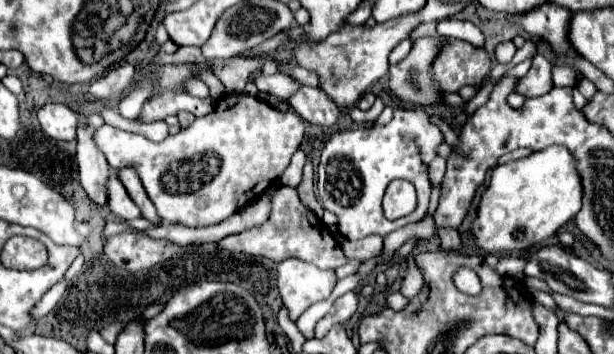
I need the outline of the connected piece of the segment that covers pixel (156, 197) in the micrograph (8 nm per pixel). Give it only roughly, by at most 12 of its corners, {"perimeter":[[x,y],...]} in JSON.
{"perimeter":[[228,93],[152,143],[96,143],[136,169],[162,221],[222,223],[304,139],[294,111]]}

